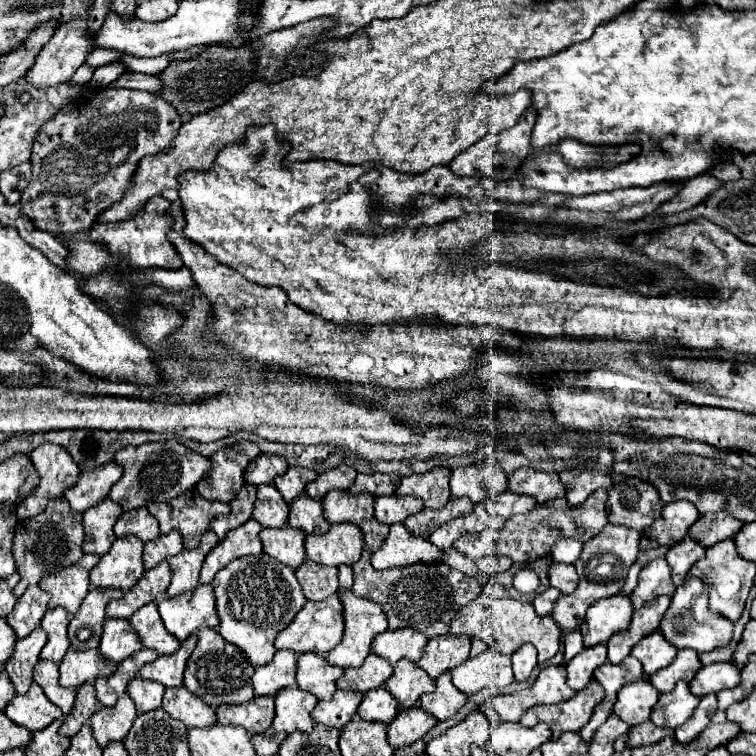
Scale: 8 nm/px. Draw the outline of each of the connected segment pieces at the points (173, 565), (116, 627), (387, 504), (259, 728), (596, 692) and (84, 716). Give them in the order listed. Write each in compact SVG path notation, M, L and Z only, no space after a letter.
M206 531L200 539L200 545L196 549L184 549L182 553L168 557L168 565L172 571L172 583L168 587L168 597L176 597L180 593L192 591L198 585L198 575L202 569L202 563L206 555L212 551L212 547L218 545L218 535L212 531Z
M108 619L104 623L104 633L100 641L100 653L114 663L124 661L132 653L142 649L138 633L132 629L128 619Z
M388 495L388 497L378 497L374 501L376 509L376 519L394 525L394 523L404 523L406 517L418 513L424 509L424 503L418 497L400 497L400 495Z
M254 697L242 705L220 705L216 715L222 725L240 725L248 733L266 733L274 719L274 699Z
M592 679L590 685L580 689L572 699L556 703L556 705L534 705L524 713L520 723L524 727L534 727L536 723L548 723L552 729L552 739L556 741L566 731L580 731L594 707L604 699L604 687Z
M84 683L78 687L78 695L76 695L76 703L72 707L72 711L64 717L64 723L60 727L60 733L66 737L74 737L78 733L78 729L90 721L90 717L102 707L102 703L96 699L94 693L94 685L92 683Z

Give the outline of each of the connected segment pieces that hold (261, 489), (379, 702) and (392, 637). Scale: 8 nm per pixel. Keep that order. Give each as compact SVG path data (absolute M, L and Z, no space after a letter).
M258 485L258 499L252 517L262 527L284 527L288 521L288 503L274 485Z
M378 687L378 689L364 693L364 699L358 707L360 719L378 721L384 725L394 721L396 713L398 713L398 701L384 687Z
M396 629L376 635L372 641L372 651L394 665L400 659L418 661L426 643L428 637L424 637L424 633L416 629Z

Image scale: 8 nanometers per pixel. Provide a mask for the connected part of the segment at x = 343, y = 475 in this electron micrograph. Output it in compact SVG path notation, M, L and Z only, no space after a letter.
M348 465L334 467L334 469L318 475L316 481L308 483L306 485L306 495L312 497L312 499L322 499L332 489L348 489L354 483L356 475L358 475L358 471L348 467Z

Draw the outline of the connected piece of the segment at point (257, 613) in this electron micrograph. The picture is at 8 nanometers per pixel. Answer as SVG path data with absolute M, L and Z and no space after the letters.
M268 555L240 557L226 565L212 581L216 593L216 609L220 615L218 633L238 649L242 649L254 667L272 661L276 635L286 629L296 613L304 607L306 597L290 567L272 561Z

